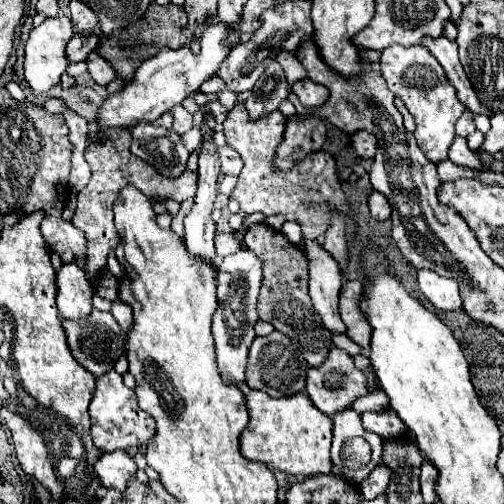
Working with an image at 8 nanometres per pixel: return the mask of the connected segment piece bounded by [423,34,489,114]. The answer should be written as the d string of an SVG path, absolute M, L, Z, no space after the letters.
M441 34L437 40L431 40L429 36L425 36L423 46L439 60L439 64L443 66L449 82L457 90L459 100L475 114L489 114L489 110L479 104L479 98L475 96L471 82L465 76L465 70L461 68L461 62L459 62L459 56L457 56L457 42L449 40L445 34Z

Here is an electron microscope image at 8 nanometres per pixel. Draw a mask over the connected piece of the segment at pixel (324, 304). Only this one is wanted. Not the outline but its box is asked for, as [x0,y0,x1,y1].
[301,240,345,332]

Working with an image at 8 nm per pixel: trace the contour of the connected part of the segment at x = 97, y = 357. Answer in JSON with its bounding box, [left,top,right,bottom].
[63,310,125,376]

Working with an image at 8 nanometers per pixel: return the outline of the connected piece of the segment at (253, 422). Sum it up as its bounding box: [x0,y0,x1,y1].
[241,390,333,476]

